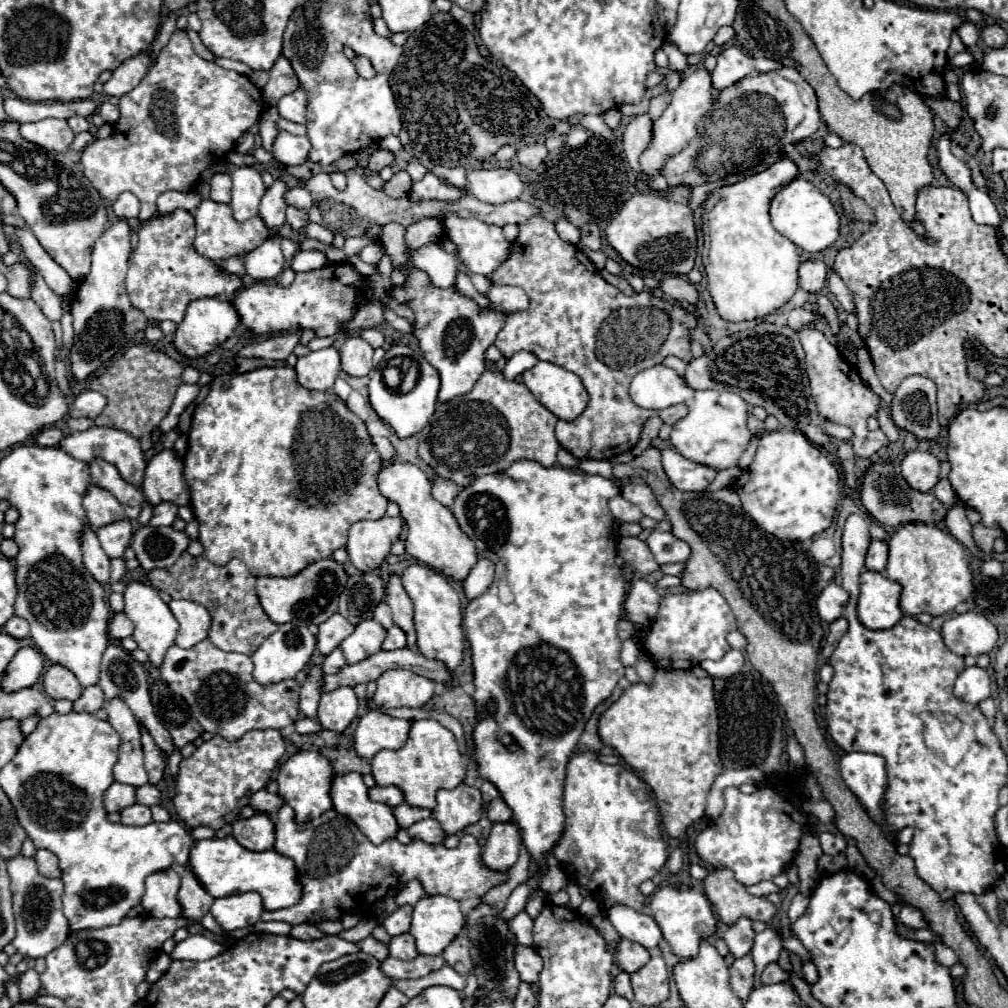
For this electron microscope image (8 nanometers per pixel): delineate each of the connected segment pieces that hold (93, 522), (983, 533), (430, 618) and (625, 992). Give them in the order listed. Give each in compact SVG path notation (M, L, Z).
M92 485L84 497L84 511L90 521L90 529L98 531L100 527L126 519L124 507L120 507L120 501L110 493L96 485Z
M982 523L974 525L974 541L980 547L980 551L992 553L992 543L994 543L996 537L1004 537L1004 531L992 529L992 527L984 527Z
M416 563L410 565L402 575L402 585L414 603L414 625L418 635L418 651L426 659L442 661L450 671L462 663L464 653L464 629L462 629L462 601L452 589L448 579L434 569Z
M620 973L616 979L614 979L614 991L616 995L628 999L630 1003L634 1003L634 995L632 995L632 987L630 987L630 975L628 973Z

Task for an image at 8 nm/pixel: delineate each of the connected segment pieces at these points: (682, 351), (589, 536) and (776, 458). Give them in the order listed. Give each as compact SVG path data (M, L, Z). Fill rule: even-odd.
M532 217L530 221L520 225L520 235L512 245L512 255L502 263L500 269L496 269L490 275L490 279L496 285L502 285L502 283L516 285L524 289L524 293L530 299L530 307L524 313L510 315L506 319L506 325L502 327L502 331L498 333L494 341L502 357L510 359L518 351L530 351L542 361L556 363L576 373L582 379L590 395L588 405L580 417L576 417L574 421L558 419L556 439L560 447L570 451L576 459L586 459L586 457L610 459L612 455L630 451L636 445L642 425L648 417L658 415L668 425L678 421L678 415L674 411L652 411L652 409L642 409L636 403L632 403L628 395L628 387L636 373L662 363L662 359L668 355L676 355L684 361L692 359L690 339L692 339L692 329L696 327L696 319L690 313L686 313L682 305L662 301L654 297L648 289L632 297L624 295L622 291L618 291L616 287L612 287L600 277L594 263L590 263L588 257L580 249L562 241L556 235L552 221L546 221L542 217Z
M522 459L522 461L516 461L506 471L478 477L472 485L462 489L462 493L454 499L454 505L452 505L452 513L456 515L462 533L468 535L474 541L478 557L492 559L492 563L496 565L496 579L492 583L492 587L484 595L472 599L468 603L466 611L464 611L464 629L466 629L466 637L468 637L470 649L472 649L474 687L476 687L472 699L474 699L474 705L478 709L478 721L476 721L474 731L472 731L472 743L474 743L472 759L478 767L480 777L494 783L496 789L500 791L502 799L512 809L512 821L520 827L522 841L524 841L528 853L532 855L532 859L536 861L536 865L540 865L544 853L548 853L552 849L552 845L556 845L556 841L560 839L560 835L564 831L562 785L564 785L564 771L566 771L568 759L574 755L578 739L580 739L580 735L584 731L584 725L586 725L588 717L592 715L594 707L612 693L618 679L624 675L624 665L620 661L622 641L618 639L616 625L618 625L618 621L622 619L622 613L624 613L626 583L624 583L624 579L620 579L620 569L614 565L614 559L616 559L614 523L606 523L606 505L618 493L620 493L618 479L610 481L610 479L604 479L600 475L586 475L586 473L580 473L580 471L568 471L564 467L542 467L536 461ZM504 569L508 571L506 573L506 587L500 585ZM488 703L496 705L496 711L492 715L488 715L488 707L486 707ZM504 735L512 737L514 745L518 747L516 751L510 751L510 749L506 749L506 745L502 745L500 739Z
M770 431L770 435L762 437L750 469L746 469L734 481L734 491L740 495L744 511L748 511L748 515L760 527L764 527L764 531L776 535L778 539L806 541L832 525L836 503L840 497L840 477L826 455L816 449L816 445L812 445L800 431Z

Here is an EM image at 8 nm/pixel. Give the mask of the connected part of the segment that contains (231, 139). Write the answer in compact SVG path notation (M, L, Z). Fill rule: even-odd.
M174 31L168 45L158 53L156 63L148 75L138 83L138 87L120 97L120 119L114 123L112 135L106 139L96 139L82 151L82 171L98 189L98 193L108 201L116 201L124 191L134 193L140 201L138 221L144 223L156 215L156 199L160 193L188 193L198 183L200 173L214 159L234 149L234 143L258 121L264 107L266 101L262 89L256 87L246 75L228 71L214 61L198 57L186 31Z

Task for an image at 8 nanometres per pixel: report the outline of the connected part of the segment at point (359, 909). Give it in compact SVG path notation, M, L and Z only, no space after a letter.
M288 803L280 807L276 815L274 849L294 861L302 897L300 903L288 909L264 911L260 917L262 921L286 921L288 925L298 925L314 923L318 919L340 921L348 911L370 915L372 907L378 901L384 901L388 891L400 893L412 879L422 883L424 895L448 895L456 901L478 899L490 887L506 879L506 873L496 873L496 881L490 881L492 873L482 865L478 840L470 834L463 835L454 849L429 845L421 840L403 845L396 839L386 839L384 843L374 845L356 825L334 809L302 827L296 825L292 813L294 811Z

